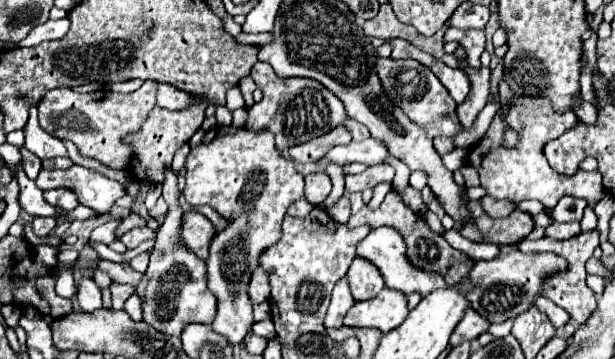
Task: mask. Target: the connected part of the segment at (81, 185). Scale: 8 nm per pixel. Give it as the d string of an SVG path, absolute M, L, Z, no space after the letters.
M72 166L68 170L40 170L36 178L36 186L40 190L50 190L50 188L70 188L76 192L80 204L92 206L92 210L98 210L100 214L108 212L112 204L122 198L128 190L124 184L110 180L94 170L82 168L82 166Z

